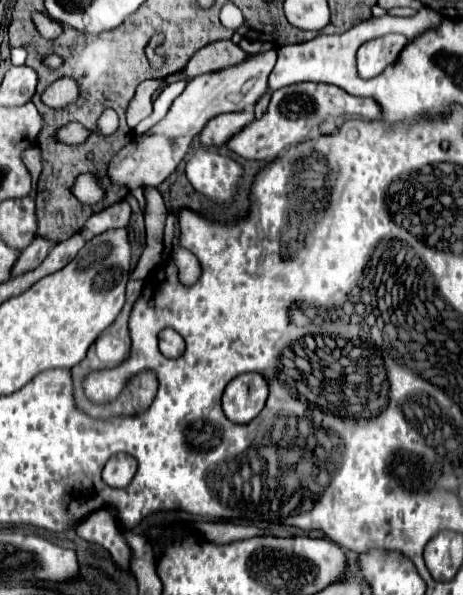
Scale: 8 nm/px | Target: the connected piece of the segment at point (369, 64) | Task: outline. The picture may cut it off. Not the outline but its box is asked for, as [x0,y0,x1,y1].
[357,34,409,78]

